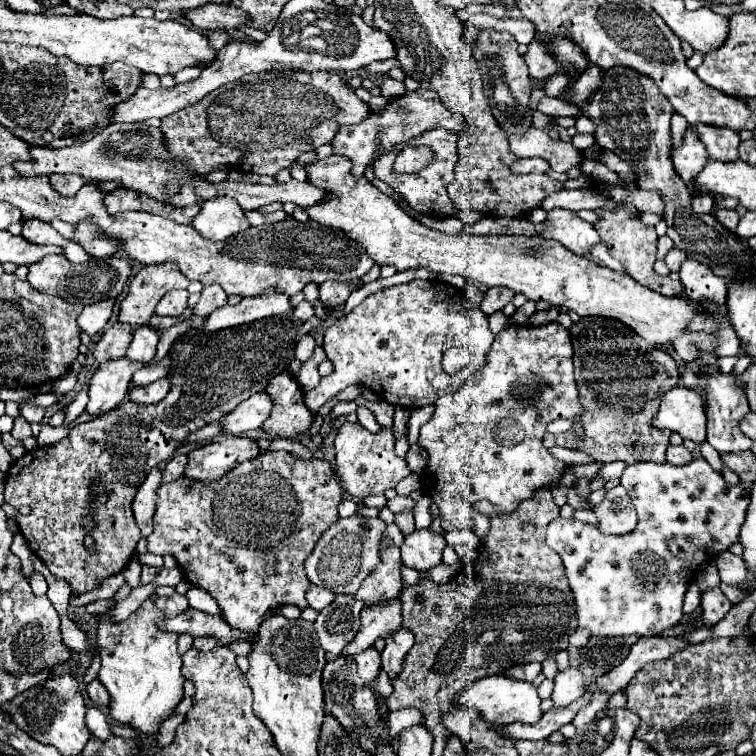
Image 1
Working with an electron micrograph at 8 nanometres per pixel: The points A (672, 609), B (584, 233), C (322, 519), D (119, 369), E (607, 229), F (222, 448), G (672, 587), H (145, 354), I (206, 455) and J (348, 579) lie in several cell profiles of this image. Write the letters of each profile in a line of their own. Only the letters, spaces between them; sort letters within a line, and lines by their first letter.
A G
B
C
D
E
F I
H
J

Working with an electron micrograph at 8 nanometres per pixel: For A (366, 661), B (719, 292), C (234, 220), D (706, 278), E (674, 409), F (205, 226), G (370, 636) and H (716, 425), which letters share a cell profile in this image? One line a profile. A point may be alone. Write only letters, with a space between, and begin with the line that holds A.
A
B D
C F
E
G
H

